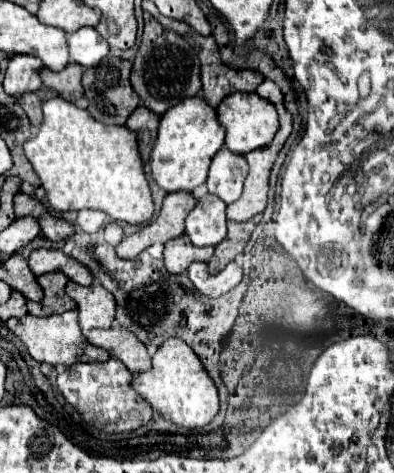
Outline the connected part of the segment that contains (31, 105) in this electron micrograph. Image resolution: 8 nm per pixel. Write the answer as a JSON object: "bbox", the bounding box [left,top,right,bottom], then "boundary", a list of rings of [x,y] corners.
{"bbox":[20,93,42,127],"boundary":[[[26,93],[20,97],[20,101],[30,117],[30,123],[38,127],[42,123],[42,97],[38,93]]]}

